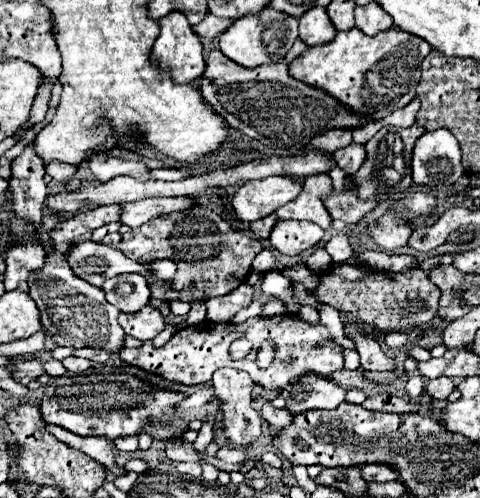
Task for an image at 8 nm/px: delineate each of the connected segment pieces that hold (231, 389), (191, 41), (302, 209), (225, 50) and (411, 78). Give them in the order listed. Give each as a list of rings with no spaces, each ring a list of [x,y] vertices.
[[[220,368],[214,372],[214,378],[212,378],[212,386],[214,386],[214,392],[216,396],[224,402],[222,404],[222,434],[224,438],[228,440],[228,444],[232,446],[248,446],[252,442],[258,440],[258,436],[262,434],[262,418],[256,410],[252,410],[250,402],[252,402],[252,378],[242,372],[242,370],[234,370],[234,368]]]
[[[170,12],[166,16],[162,16],[158,20],[160,26],[160,36],[156,38],[154,46],[152,46],[152,62],[156,62],[156,66],[160,68],[160,72],[172,72],[172,82],[176,84],[190,84],[194,78],[202,76],[206,62],[202,56],[202,42],[198,38],[198,34],[192,30],[192,26],[188,24],[188,20],[182,16],[182,12]]]
[[[312,174],[304,180],[304,186],[302,186],[302,192],[296,200],[288,202],[286,206],[282,206],[276,216],[280,220],[302,220],[302,218],[308,218],[310,222],[318,224],[320,228],[330,228],[332,224],[332,218],[330,218],[330,212],[326,210],[324,206],[324,200],[322,196],[330,194],[332,192],[332,180],[328,174]]]
[[[266,6],[258,14],[246,14],[236,22],[232,22],[232,26],[218,36],[218,44],[222,54],[228,56],[230,60],[246,68],[254,68],[260,64],[282,60],[286,52],[292,48],[296,38],[298,38],[298,18]]]
[[[352,28],[338,32],[332,42],[310,46],[290,64],[290,74],[300,82],[326,90],[366,118],[382,120],[416,96],[420,64],[430,50],[428,42],[400,28],[390,28],[376,36],[366,36],[360,28]]]

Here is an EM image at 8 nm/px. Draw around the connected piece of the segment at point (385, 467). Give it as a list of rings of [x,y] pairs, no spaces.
[[[382,462],[364,464],[364,468],[362,468],[362,478],[364,478],[364,480],[388,482],[388,480],[396,480],[398,476],[400,476],[400,474],[398,474],[390,464],[382,464]]]

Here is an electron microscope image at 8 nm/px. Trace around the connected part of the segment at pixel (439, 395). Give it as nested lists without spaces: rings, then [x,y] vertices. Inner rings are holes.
[[[436,378],[436,380],[430,380],[428,386],[426,386],[426,392],[428,396],[436,398],[436,400],[446,400],[448,394],[454,390],[454,382],[448,380],[448,378]]]

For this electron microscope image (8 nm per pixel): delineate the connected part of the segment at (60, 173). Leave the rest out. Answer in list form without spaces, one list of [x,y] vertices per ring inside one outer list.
[[[58,160],[46,165],[46,174],[54,178],[56,182],[64,182],[64,180],[72,178],[74,172],[76,172],[76,168],[72,168],[72,166],[64,164],[64,162],[58,162]]]

